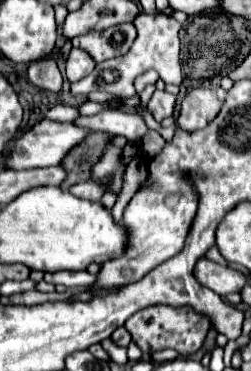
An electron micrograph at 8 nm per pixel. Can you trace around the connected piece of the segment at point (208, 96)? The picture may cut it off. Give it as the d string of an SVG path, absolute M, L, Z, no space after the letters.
M194 89L182 101L178 125L186 131L202 129L218 115L220 107L222 107L222 101L216 97L214 91Z

